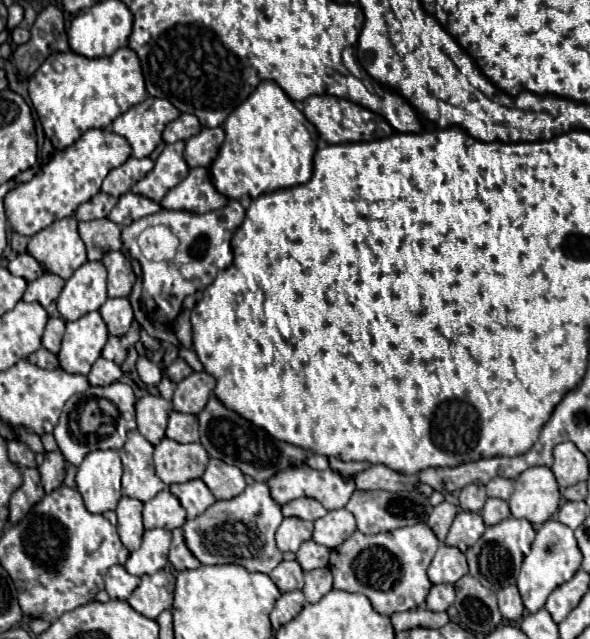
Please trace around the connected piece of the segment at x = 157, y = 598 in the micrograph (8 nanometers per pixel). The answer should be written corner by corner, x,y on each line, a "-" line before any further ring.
168,571
144,575
142,583
132,591
128,603
134,611
148,619
156,619
164,609
172,607
176,579

